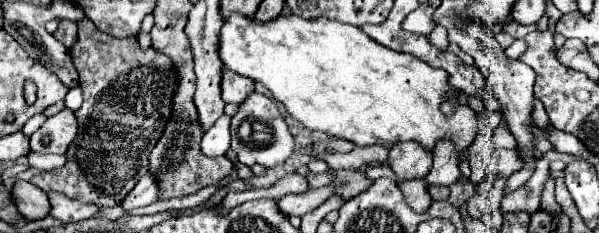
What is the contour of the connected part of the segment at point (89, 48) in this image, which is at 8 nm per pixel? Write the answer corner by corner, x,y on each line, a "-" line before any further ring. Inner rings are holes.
86,18
78,22
78,40
70,56
80,74
84,96
84,104
76,112
78,134
66,152
66,166
34,176
32,184
46,194
62,192
72,200
118,206
134,188
138,176
148,172
148,156
170,120
178,72
162,52
142,50
136,36
122,40
108,36

